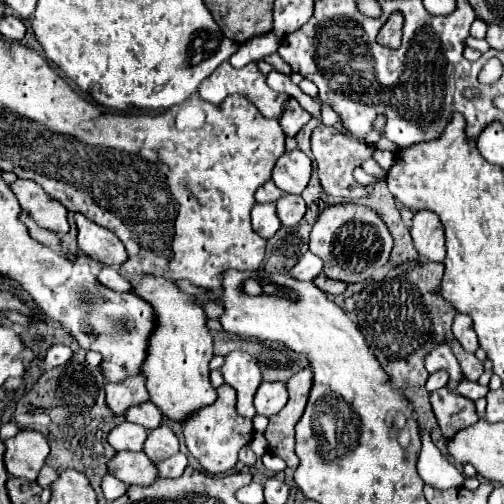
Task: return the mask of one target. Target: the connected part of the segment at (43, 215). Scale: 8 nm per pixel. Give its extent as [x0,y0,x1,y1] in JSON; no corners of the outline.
[10,180,68,234]

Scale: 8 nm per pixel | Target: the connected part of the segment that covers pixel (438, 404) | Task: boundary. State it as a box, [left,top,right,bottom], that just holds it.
[430,388,478,436]

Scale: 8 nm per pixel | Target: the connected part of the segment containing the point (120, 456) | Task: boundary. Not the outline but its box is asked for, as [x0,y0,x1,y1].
[108,452,158,486]

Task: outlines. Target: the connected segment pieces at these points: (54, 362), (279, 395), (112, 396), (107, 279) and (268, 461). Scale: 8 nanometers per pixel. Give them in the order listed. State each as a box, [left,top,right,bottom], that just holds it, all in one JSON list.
[[44,344,72,368],[254,382,288,416],[104,374,149,416],[98,266,130,292],[262,452,286,473]]

